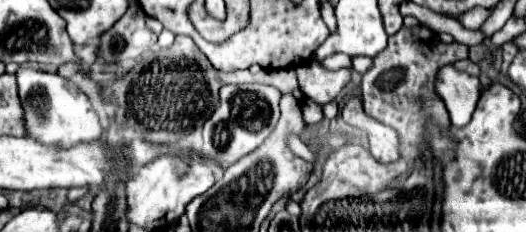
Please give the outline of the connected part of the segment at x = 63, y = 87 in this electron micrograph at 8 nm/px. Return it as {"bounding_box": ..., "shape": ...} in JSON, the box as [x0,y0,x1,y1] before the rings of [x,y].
{"bounding_box":[16,67,102,147],"shape":[[[18,67],[16,77],[20,101],[24,107],[24,123],[30,137],[48,145],[56,143],[66,147],[78,141],[92,141],[94,137],[100,137],[102,129],[98,125],[98,115],[92,109],[90,99],[84,95],[84,91],[80,91],[74,81],[32,67]]]}

